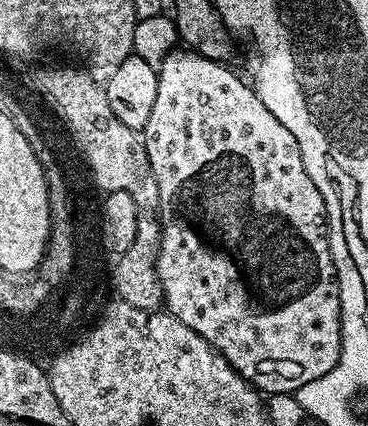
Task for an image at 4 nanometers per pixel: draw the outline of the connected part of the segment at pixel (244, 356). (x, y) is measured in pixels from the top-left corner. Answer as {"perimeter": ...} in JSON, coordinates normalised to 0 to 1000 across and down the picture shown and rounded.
{"perimeter":[[[476,113],[462,127],[448,131],[443,146],[427,157],[432,167],[427,237],[416,244],[416,263],[405,270],[405,282],[383,310],[383,322],[394,338],[394,357],[405,366],[410,411],[427,423],[427,451],[432,453],[432,589],[421,603],[421,636],[443,678],[451,735],[467,737],[481,751],[492,751],[492,761],[503,761],[503,770],[524,770],[524,779],[535,779],[535,789],[546,789],[560,798],[696,915],[726,930],[745,930],[750,925],[799,927],[804,923],[802,915],[818,913],[821,906],[826,913],[842,908],[845,899],[875,892],[916,854],[921,829],[927,826],[927,751],[921,749],[927,742],[927,704],[921,702],[921,660],[910,646],[910,622],[905,620],[905,601],[899,599],[899,554],[889,535],[883,469],[872,460],[872,451],[861,451],[861,432],[851,432],[840,404],[829,404],[829,385],[818,376],[818,347],[807,338],[807,319],[796,319],[796,310],[785,310],[785,300],[774,300],[774,291],[764,291],[764,282],[753,282],[753,272],[742,272],[742,263],[731,263],[731,254],[720,254],[720,244],[709,244],[698,216],[679,197],[663,190],[658,181],[649,185],[622,157],[592,155],[595,150],[587,138],[563,136],[557,129],[541,124],[538,117]]]}

